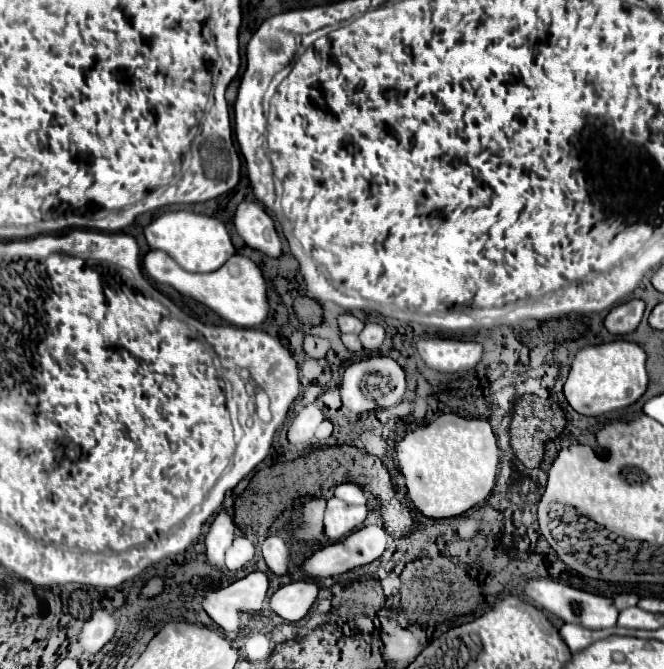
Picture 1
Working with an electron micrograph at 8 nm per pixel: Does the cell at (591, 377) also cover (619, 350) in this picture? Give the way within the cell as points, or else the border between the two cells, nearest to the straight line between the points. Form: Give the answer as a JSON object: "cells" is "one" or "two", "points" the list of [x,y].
{"cells":"one","points":[[607,364]]}

